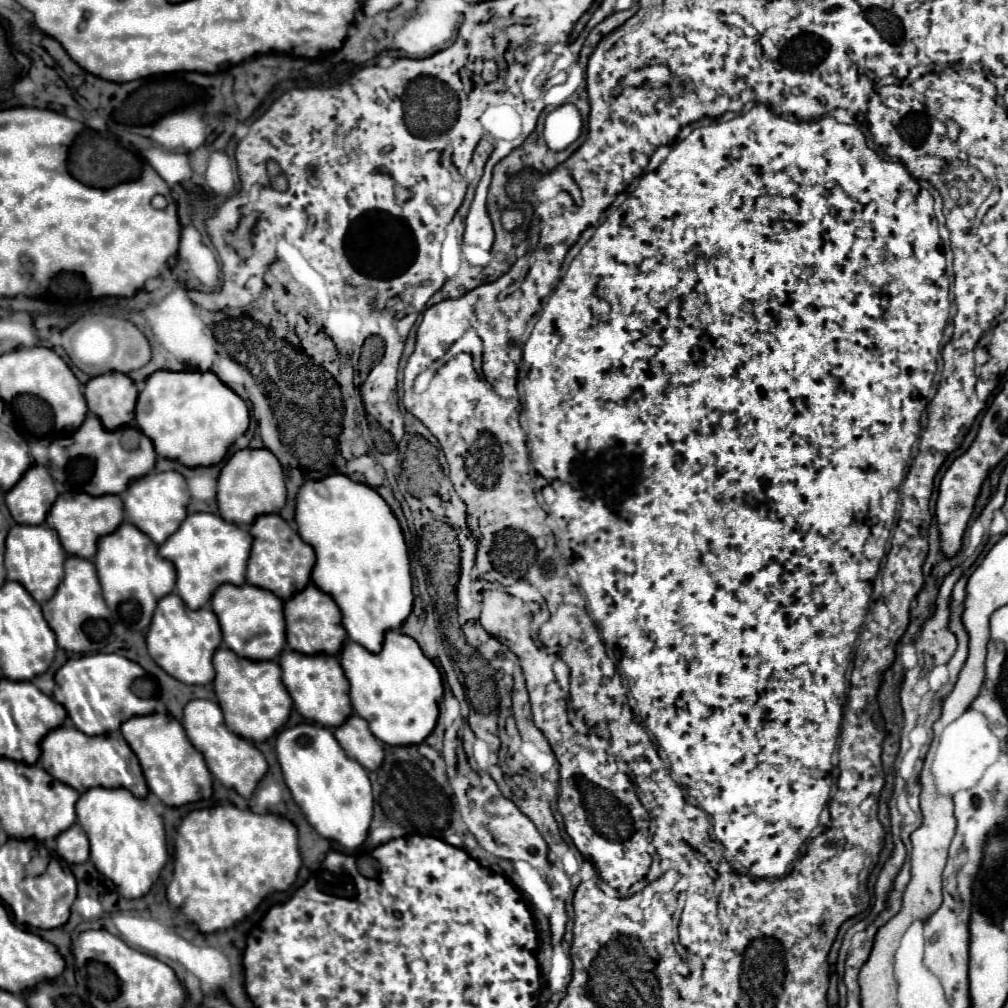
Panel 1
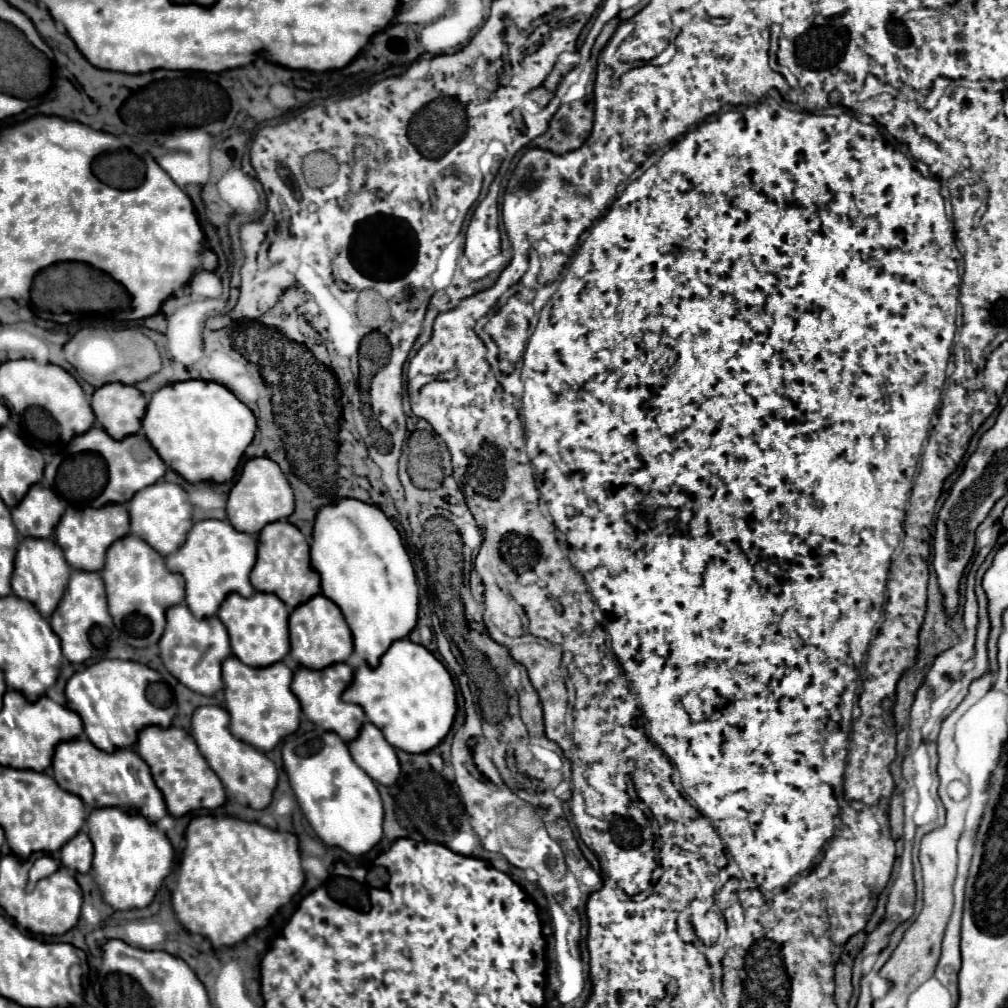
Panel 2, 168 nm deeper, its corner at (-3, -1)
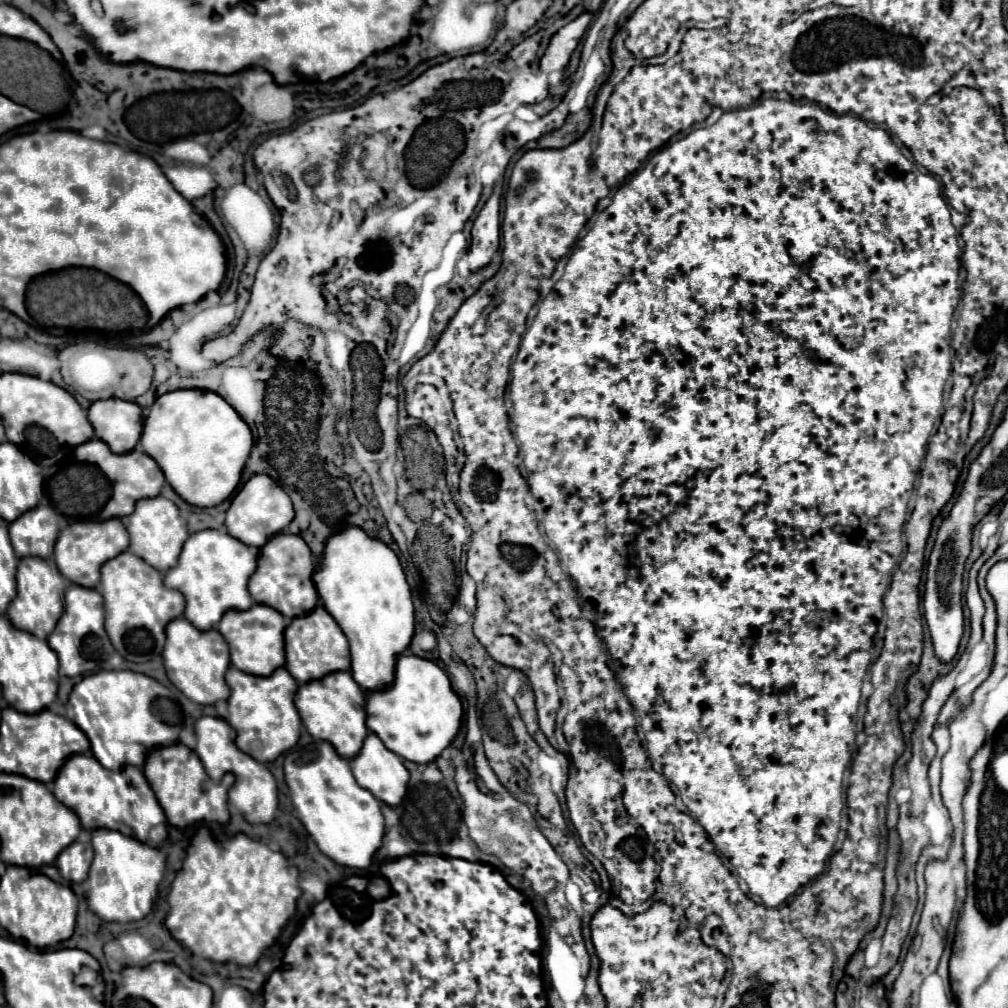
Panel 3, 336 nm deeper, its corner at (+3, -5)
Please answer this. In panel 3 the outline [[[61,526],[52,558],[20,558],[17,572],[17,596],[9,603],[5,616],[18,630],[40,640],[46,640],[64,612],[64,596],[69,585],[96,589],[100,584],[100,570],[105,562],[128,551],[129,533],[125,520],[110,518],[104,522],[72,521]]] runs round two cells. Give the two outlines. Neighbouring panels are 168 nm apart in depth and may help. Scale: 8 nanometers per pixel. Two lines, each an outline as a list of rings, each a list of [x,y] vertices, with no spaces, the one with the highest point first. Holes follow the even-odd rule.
[[[110,518],[104,522],[72,521],[61,526],[57,543],[54,547],[52,560],[62,577],[70,581],[70,585],[84,586],[85,589],[96,589],[100,584],[100,570],[105,562],[116,558],[118,554],[128,551],[129,533],[127,533],[125,520]]]
[[[34,557],[19,559],[15,581],[17,596],[9,603],[6,610],[7,620],[18,630],[33,634],[40,640],[46,640],[55,630],[57,621],[63,615],[64,596],[70,581],[66,581],[65,577],[62,577],[52,558],[43,560]]]

